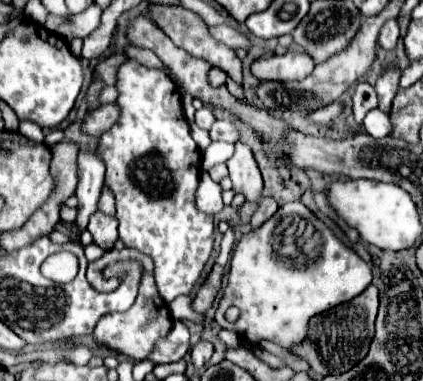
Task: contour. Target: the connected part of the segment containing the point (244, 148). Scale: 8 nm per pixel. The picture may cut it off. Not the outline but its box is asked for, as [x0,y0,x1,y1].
[228,143,262,203]

